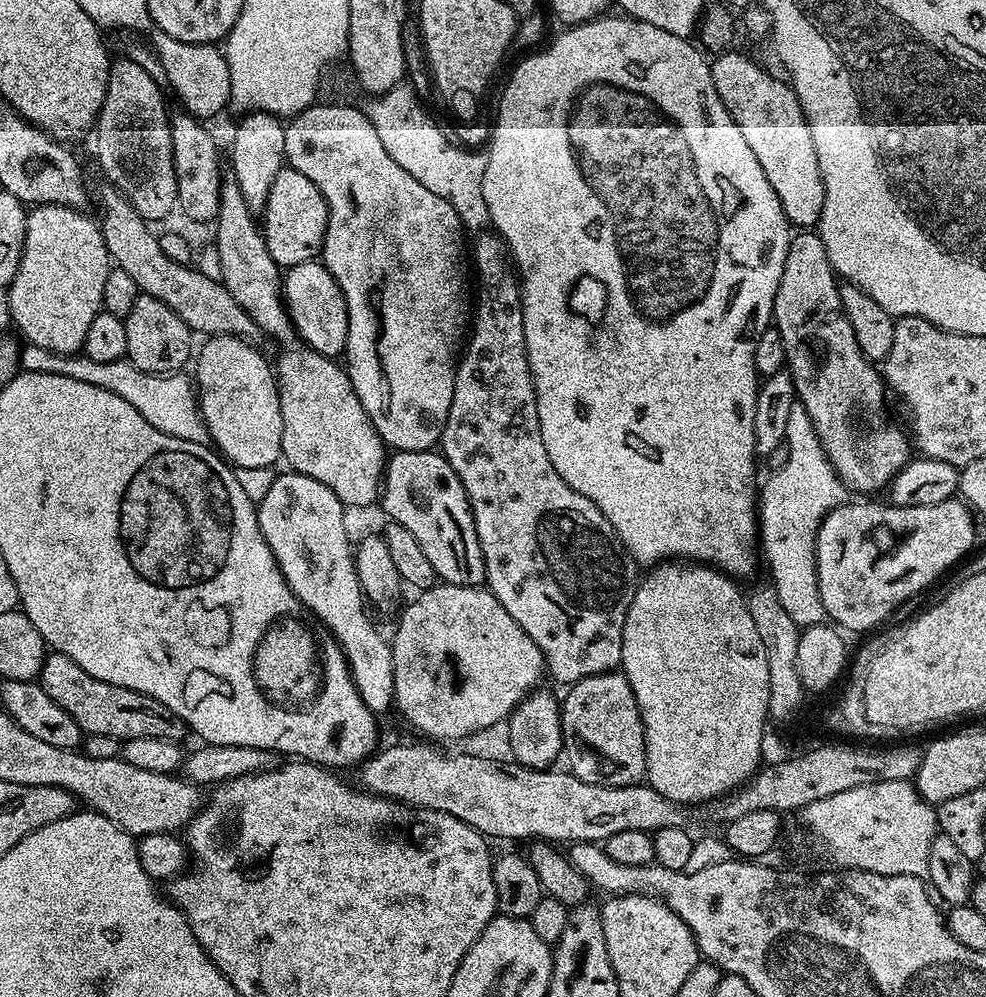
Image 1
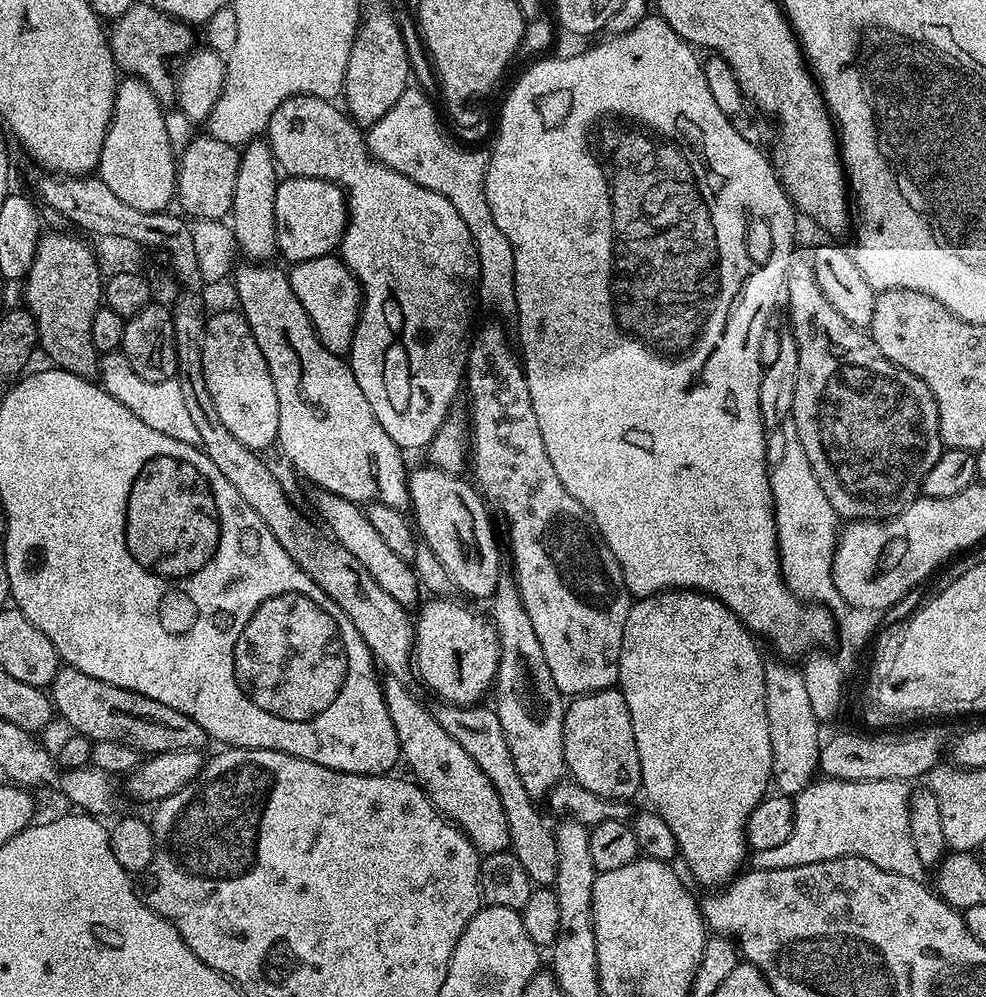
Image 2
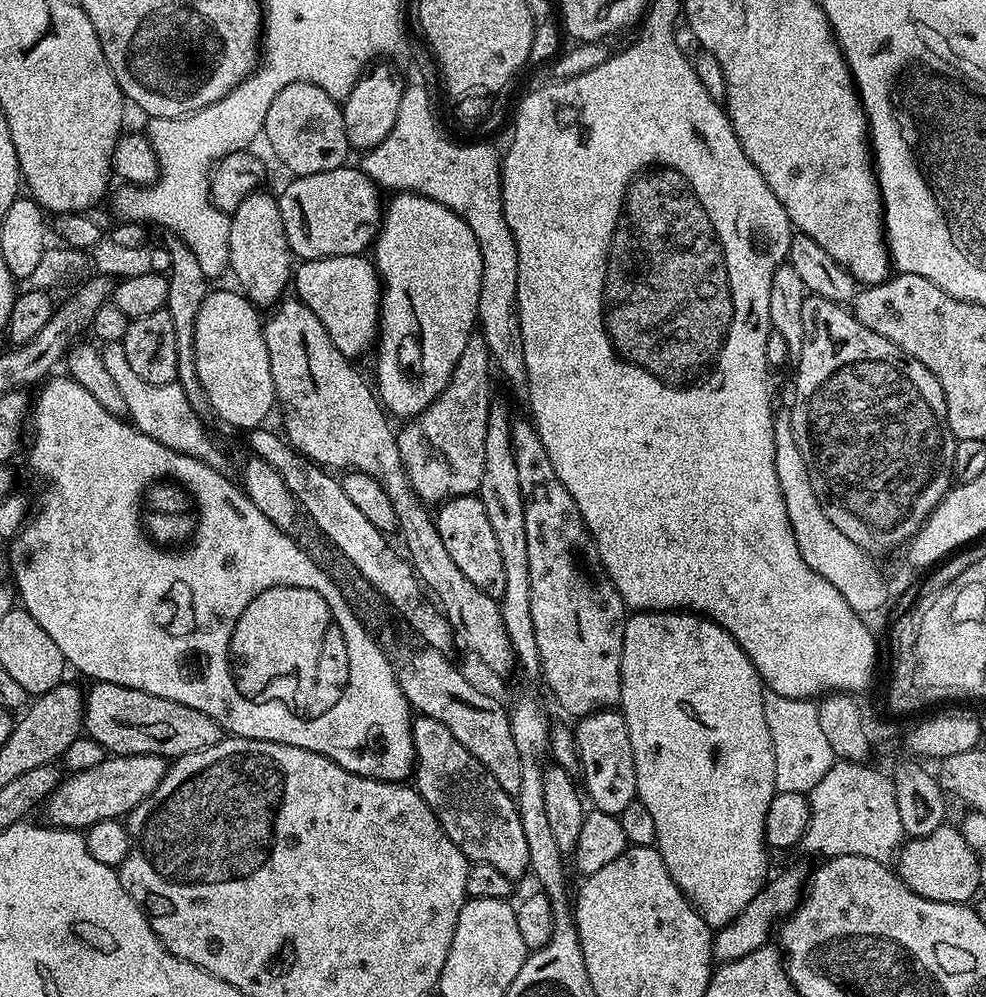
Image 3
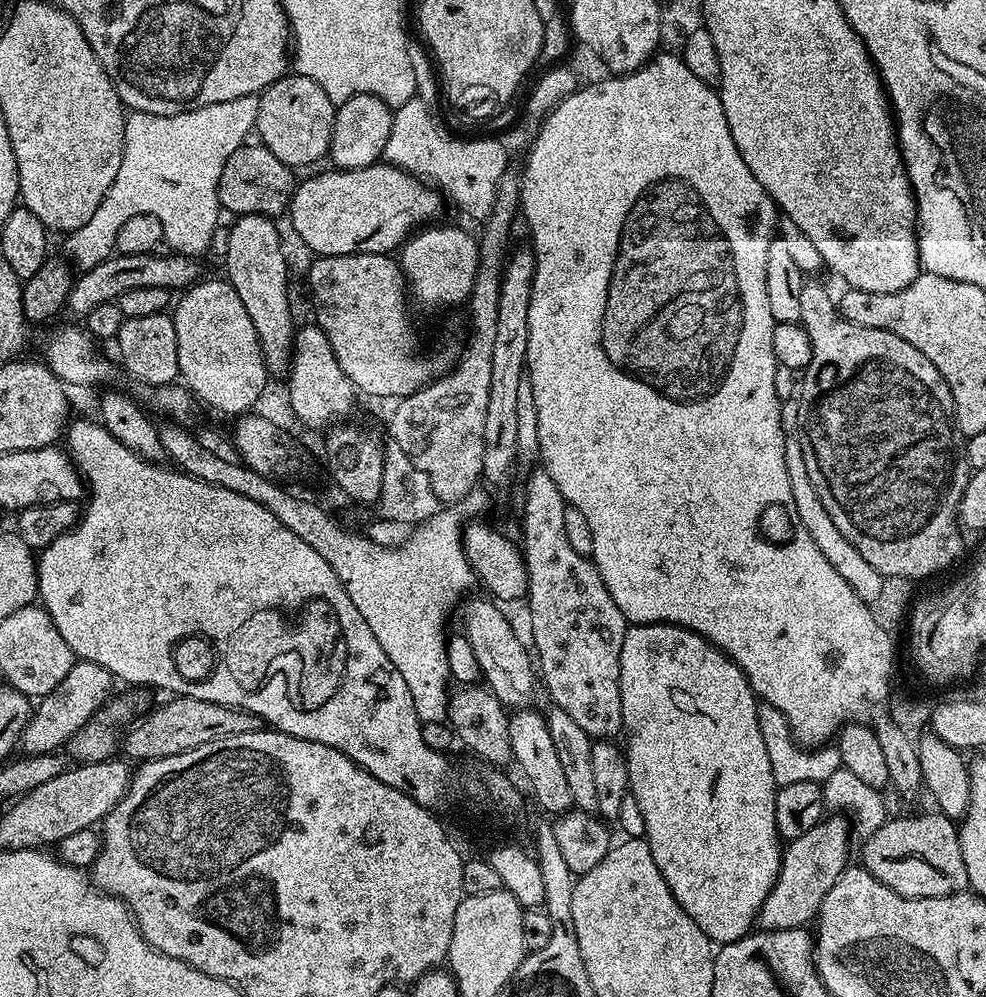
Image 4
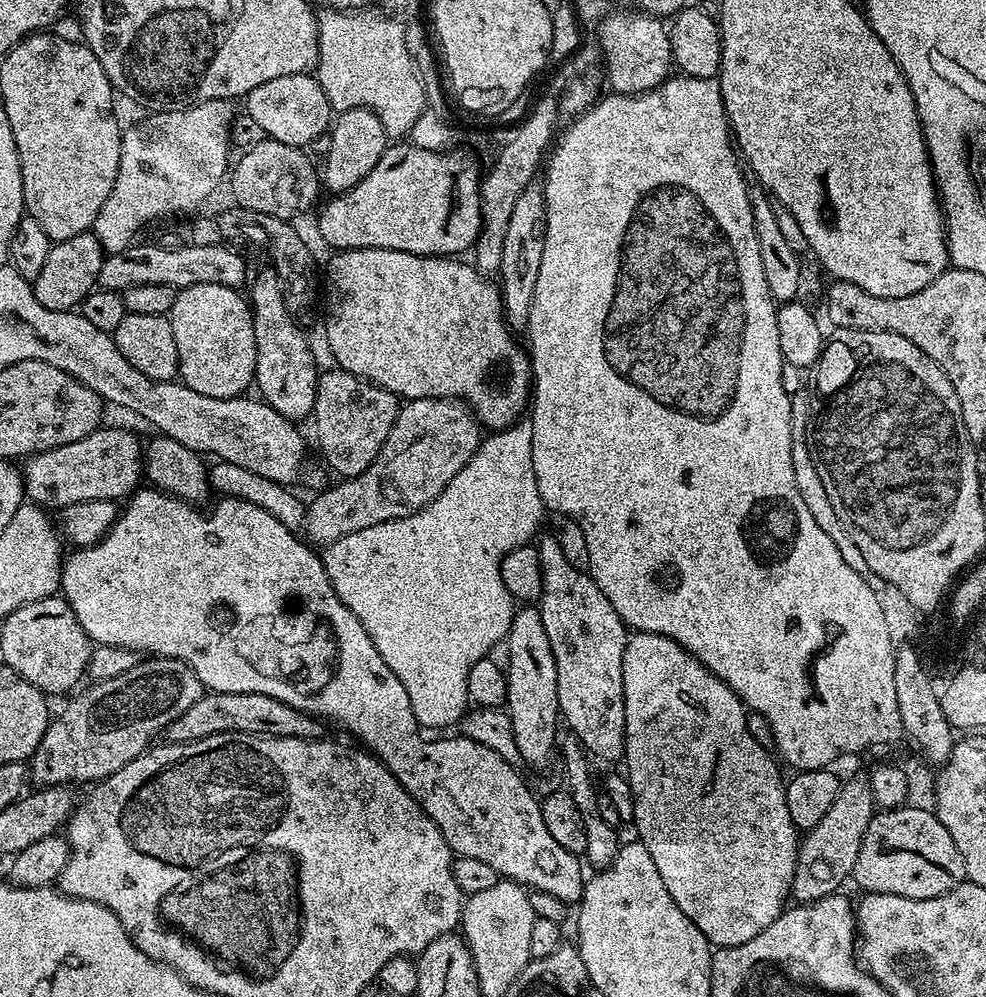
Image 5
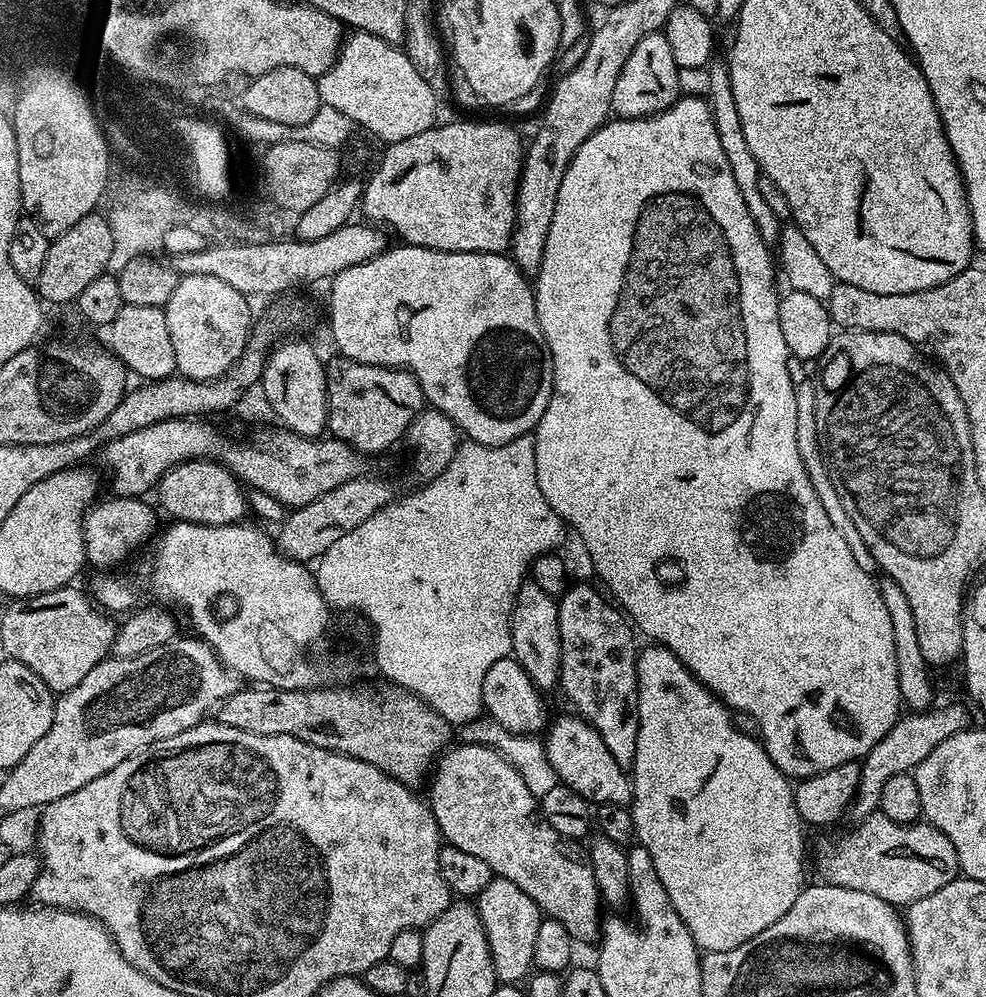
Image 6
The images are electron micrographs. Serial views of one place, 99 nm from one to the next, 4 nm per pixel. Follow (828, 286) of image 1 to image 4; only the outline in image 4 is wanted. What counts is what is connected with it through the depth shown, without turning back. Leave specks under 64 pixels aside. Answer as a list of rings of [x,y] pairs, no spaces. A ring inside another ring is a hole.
[[[806,282],[802,286],[802,295],[798,297],[798,302],[802,305],[799,323],[803,324],[808,331],[808,337],[812,339],[812,361],[803,369],[804,381],[800,384],[800,396],[798,395],[802,458],[806,458],[806,474],[810,474],[810,482],[814,482],[814,490],[818,490],[822,506],[826,506],[826,514],[834,518],[834,526],[842,530],[842,538],[853,544],[858,554],[862,554],[862,558],[866,558],[866,562],[874,566],[874,570],[878,570],[880,576],[901,576],[911,582],[918,582],[934,575],[935,572],[942,571],[943,568],[950,567],[964,548],[965,533],[958,523],[958,509],[960,499],[964,497],[968,485],[970,469],[964,457],[964,440],[960,435],[960,429],[956,426],[954,398],[950,394],[950,386],[946,386],[946,378],[938,374],[938,366],[934,366],[934,362],[930,362],[930,358],[926,358],[922,350],[914,350],[914,346],[898,338],[898,334],[858,326],[849,320],[838,318],[837,301],[826,289],[819,288],[812,282]]]

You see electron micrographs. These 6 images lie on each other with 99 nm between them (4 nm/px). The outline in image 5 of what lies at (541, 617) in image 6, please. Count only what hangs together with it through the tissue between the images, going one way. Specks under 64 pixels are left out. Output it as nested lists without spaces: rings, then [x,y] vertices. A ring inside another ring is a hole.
[[[524,606],[515,613],[512,625],[506,637],[508,644],[508,664],[506,663],[506,675],[508,678],[508,720],[512,723],[510,735],[517,742],[520,751],[520,760],[528,763],[532,768],[544,768],[548,759],[553,759],[558,748],[558,735],[556,727],[561,727],[562,717],[558,706],[558,666],[554,662],[554,650],[550,650],[550,638],[546,636],[546,626],[542,624],[540,609],[536,606]]]

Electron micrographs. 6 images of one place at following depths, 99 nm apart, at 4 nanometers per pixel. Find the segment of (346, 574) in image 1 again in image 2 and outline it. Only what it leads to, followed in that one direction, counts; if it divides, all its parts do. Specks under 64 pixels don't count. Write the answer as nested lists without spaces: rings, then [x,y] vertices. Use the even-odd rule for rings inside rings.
[[[388,678],[383,681],[382,687],[384,701],[390,710],[390,722],[394,722],[394,730],[398,734],[400,755],[403,763],[408,763],[409,770],[413,772],[411,775],[415,783],[424,789],[428,801],[447,820],[472,839],[477,852],[505,851],[509,847],[508,823],[498,790],[483,773],[482,767],[474,762],[474,758],[466,754],[462,746],[450,738],[450,734],[446,734],[435,711],[431,707],[423,708],[419,698],[412,696],[404,683],[400,678]]]

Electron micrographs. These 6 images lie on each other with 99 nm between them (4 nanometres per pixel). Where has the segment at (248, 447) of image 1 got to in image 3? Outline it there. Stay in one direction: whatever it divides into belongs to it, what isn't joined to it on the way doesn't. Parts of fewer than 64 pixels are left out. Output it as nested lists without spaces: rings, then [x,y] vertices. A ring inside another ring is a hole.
[[[209,291],[198,306],[198,318],[194,326],[194,366],[198,370],[198,382],[202,382],[202,390],[206,390],[206,404],[216,411],[220,420],[225,420],[232,428],[251,430],[261,427],[264,420],[274,412],[276,391],[274,378],[270,378],[270,354],[266,354],[264,341],[264,325],[259,316],[257,305],[239,291]]]

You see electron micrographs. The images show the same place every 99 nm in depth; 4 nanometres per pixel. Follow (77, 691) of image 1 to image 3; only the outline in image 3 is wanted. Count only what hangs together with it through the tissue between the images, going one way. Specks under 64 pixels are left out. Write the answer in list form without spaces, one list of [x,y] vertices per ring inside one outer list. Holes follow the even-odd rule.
[[[96,682],[91,687],[84,698],[83,731],[102,745],[105,753],[175,758],[206,750],[206,746],[214,746],[222,738],[222,730],[214,718],[202,714],[202,710],[182,706],[182,702],[170,702],[142,690],[110,682]]]

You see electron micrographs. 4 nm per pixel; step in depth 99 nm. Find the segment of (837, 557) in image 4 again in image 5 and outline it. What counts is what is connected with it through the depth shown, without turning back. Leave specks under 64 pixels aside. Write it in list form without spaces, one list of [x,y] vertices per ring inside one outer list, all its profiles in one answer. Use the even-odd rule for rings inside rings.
[[[804,387],[798,389],[797,392],[793,391],[791,398],[792,457],[794,458],[794,482],[798,482],[798,494],[802,494],[802,502],[806,502],[810,514],[814,514],[814,522],[818,522],[818,526],[822,526],[822,530],[826,530],[826,534],[830,534],[830,538],[834,538],[842,558],[846,561],[846,566],[850,566],[850,570],[856,571],[862,577],[862,582],[866,582],[866,586],[870,586],[870,590],[878,592],[885,585],[883,578],[878,574],[874,574],[874,570],[870,570],[866,557],[860,553],[858,546],[854,546],[850,534],[846,534],[846,526],[842,526],[842,522],[838,522],[838,514],[834,514],[834,506],[830,503],[830,497],[826,494],[826,486],[822,486],[822,478],[818,478],[818,470],[810,458],[808,421],[812,411],[812,401],[809,389]]]

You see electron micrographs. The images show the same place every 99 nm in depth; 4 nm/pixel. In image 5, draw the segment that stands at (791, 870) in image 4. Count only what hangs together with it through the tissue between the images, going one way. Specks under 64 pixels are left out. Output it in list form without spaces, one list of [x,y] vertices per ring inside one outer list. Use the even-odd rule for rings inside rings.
[[[867,775],[852,776],[841,783],[838,798],[834,798],[830,810],[822,814],[822,822],[803,833],[800,840],[790,893],[793,901],[809,904],[841,891],[840,883],[851,877],[858,850],[862,846],[862,838],[866,834],[866,826],[870,826],[877,811]]]

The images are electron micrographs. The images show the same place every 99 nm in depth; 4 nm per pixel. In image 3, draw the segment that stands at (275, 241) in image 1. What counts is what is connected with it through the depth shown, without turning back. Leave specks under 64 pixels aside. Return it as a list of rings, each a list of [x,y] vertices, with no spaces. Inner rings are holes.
[[[348,167],[289,179],[284,193],[279,193],[282,226],[293,257],[305,261],[322,256],[359,256],[373,247],[382,219],[382,192],[359,167]]]

